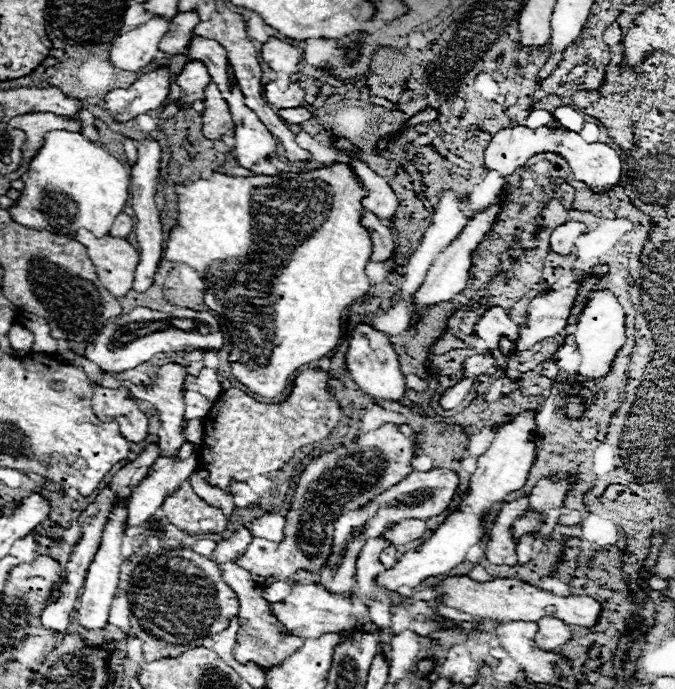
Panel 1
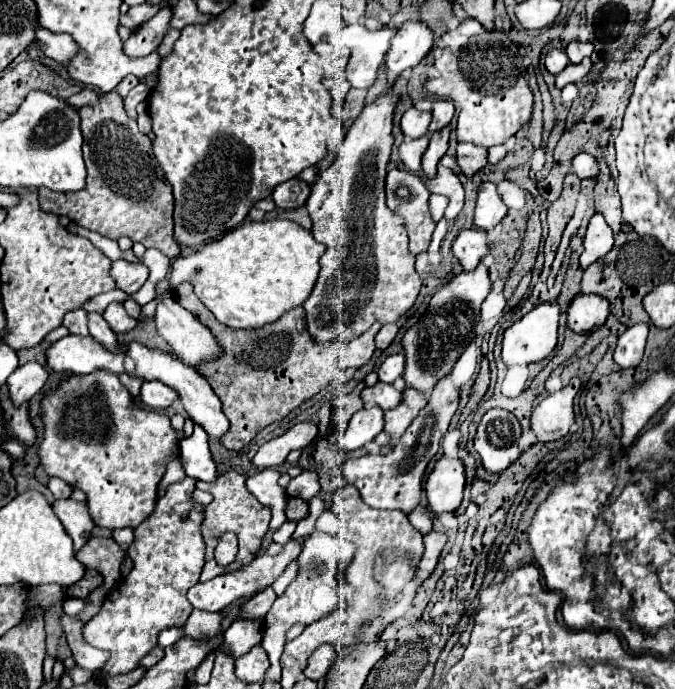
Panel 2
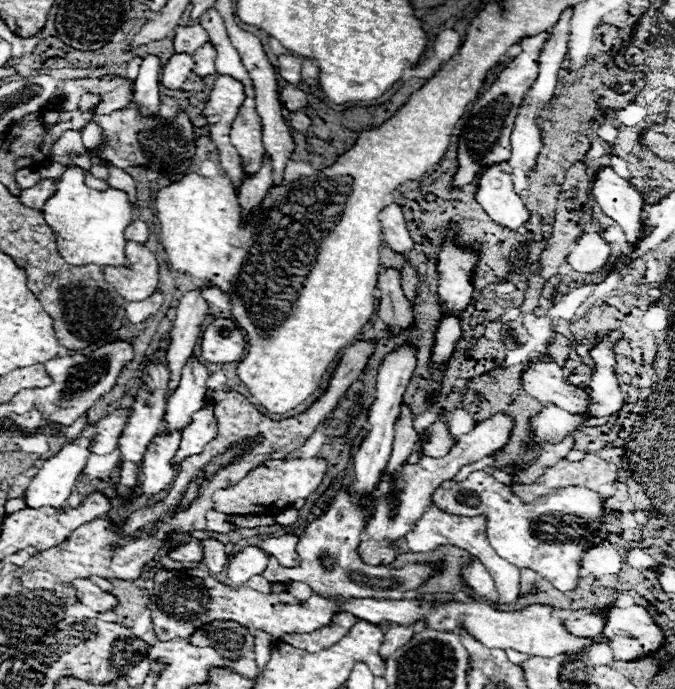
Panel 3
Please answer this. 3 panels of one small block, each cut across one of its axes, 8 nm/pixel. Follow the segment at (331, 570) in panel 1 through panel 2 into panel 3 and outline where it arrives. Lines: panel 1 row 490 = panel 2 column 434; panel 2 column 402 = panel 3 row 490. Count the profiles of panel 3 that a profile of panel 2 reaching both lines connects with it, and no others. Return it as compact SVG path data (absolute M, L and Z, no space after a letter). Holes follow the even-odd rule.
M478 470L472 472L464 482L454 484L454 488L436 488L432 494L432 504L448 514L476 516L484 514L488 518L486 534L490 546L508 562L518 568L530 568L548 580L554 588L566 592L574 590L578 584L580 554L590 546L602 544L610 532L620 534L624 528L638 528L634 514L624 518L604 518L604 500L580 486L558 488L534 502L522 502L506 484L498 482L490 474ZM588 524L588 526L586 526ZM572 528L582 528L584 534L574 534Z

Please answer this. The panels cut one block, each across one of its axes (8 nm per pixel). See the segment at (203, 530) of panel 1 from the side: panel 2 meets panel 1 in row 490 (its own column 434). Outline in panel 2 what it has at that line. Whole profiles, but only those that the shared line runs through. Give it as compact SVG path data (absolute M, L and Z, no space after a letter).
M438 164L436 176L424 180L424 184L432 194L442 194L448 198L448 208L444 212L444 218L454 220L464 206L464 188L458 176L450 168L444 168L442 164Z

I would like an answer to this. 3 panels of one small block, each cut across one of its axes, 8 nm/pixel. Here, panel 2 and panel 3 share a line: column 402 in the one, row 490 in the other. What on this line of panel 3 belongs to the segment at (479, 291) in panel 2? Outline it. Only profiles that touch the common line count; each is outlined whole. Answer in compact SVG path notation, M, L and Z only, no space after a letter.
M340 488L336 492L336 496L332 498L332 502L328 504L328 510L318 516L316 520L312 520L306 528L304 528L304 534L298 538L298 546L296 546L296 552L300 556L300 564L296 568L286 568L282 566L276 558L268 556L270 562L266 566L266 570L262 572L262 576L268 580L268 582L306 582L316 594L328 594L328 596L344 596L344 598L350 598L350 596L356 596L356 598L390 598L390 600L402 600L404 598L404 592L410 592L410 590L418 590L432 574L434 574L434 568L432 564L406 564L402 568L390 568L390 566L368 566L362 562L362 558L358 556L358 546L360 546L360 534L366 526L366 516L368 516L368 506L370 506L370 500L366 500L366 504L362 500L358 500L358 504L354 504L356 496L350 494L348 490Z

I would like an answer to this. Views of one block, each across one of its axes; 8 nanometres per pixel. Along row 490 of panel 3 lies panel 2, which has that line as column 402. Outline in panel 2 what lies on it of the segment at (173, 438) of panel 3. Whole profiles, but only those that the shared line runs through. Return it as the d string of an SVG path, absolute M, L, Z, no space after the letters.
M422 136L416 140L404 140L400 144L400 160L404 162L406 170L412 170L412 172L422 170L420 160L422 160L422 154L426 152L426 148L428 148L428 136Z

